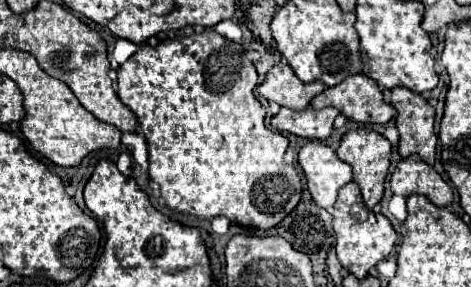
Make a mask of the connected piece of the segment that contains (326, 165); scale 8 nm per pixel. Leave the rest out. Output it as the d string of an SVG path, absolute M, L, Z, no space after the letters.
M323 141L305 143L299 151L297 163L305 173L313 201L323 209L331 209L337 199L337 191L351 181L351 167Z

